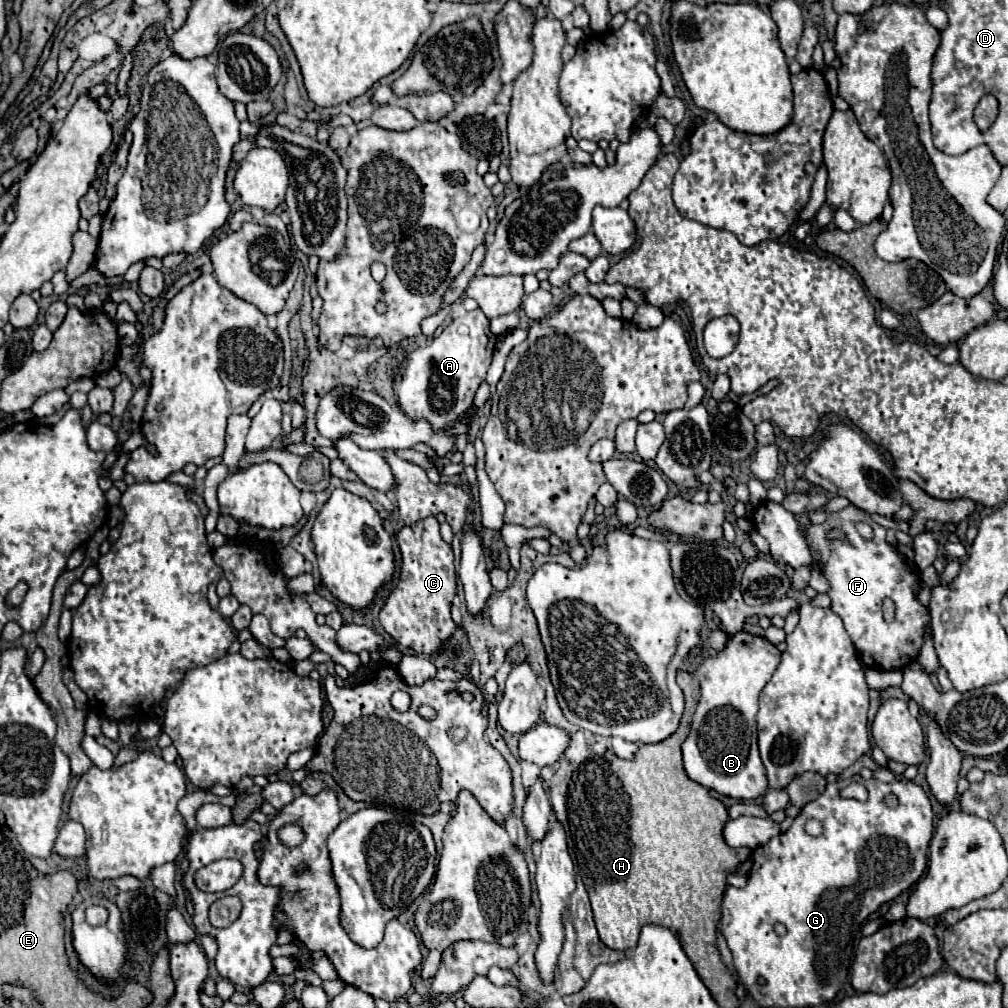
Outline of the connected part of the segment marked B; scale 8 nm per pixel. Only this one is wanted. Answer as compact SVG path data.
M739 632L729 638L725 650L707 658L695 676L701 684L701 700L693 716L693 726L683 742L683 764L691 780L735 800L757 800L769 784L757 748L757 708L759 694L771 680L781 652L765 638Z

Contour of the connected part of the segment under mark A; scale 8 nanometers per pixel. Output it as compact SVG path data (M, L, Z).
M481 310L465 312L455 318L425 348L417 348L401 366L401 382L395 384L395 396L409 418L425 418L435 430L445 428L461 416L491 366L497 338L489 330L489 320Z

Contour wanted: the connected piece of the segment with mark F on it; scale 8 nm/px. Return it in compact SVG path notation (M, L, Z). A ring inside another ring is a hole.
M847 506L841 512L829 514L823 524L809 526L807 534L811 538L811 546L825 562L823 574L831 584L831 610L837 612L843 620L845 630L851 636L861 662L879 672L897 670L909 664L923 644L925 622L929 620L927 608L923 608L915 598L915 590L919 588L917 568L907 562L901 562L897 550L885 540L885 528L873 522L869 516L865 516L865 512L855 506ZM859 522L865 522L873 528L873 540L865 540L859 536L855 528L855 524ZM833 526L843 528L847 536L845 542L829 542L825 538L825 532ZM883 598L891 598L895 602L895 620L891 624L887 624L881 616Z

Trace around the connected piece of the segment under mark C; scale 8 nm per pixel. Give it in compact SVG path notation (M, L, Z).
M429 516L413 526L405 526L397 536L397 544L403 556L401 578L397 588L389 594L385 606L381 608L379 620L385 632L393 636L401 646L425 654L439 652L457 628L449 612L451 600L457 592L451 544L443 542L435 516Z

